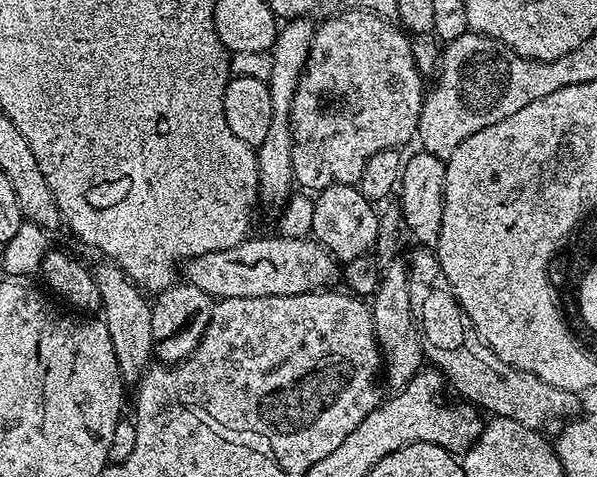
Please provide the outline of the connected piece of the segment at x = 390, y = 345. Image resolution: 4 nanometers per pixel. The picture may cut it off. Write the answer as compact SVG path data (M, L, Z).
M394 257L381 268L378 287L372 296L374 336L378 342L378 352L382 354L384 379L387 379L394 389L408 385L415 373L424 367L422 339L418 335L418 324L414 322L408 293L410 272L407 264L403 260L401 263L399 259Z

